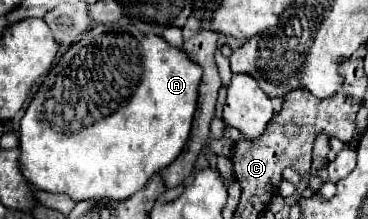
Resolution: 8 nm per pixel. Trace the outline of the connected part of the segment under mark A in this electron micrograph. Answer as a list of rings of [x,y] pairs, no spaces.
[[[96,24],[80,42],[76,42],[60,60],[58,64],[48,72],[44,78],[42,86],[34,94],[24,118],[20,120],[20,170],[24,178],[38,190],[52,192],[52,194],[68,194],[76,202],[80,200],[98,200],[98,198],[110,198],[110,200],[124,200],[138,192],[146,182],[160,172],[164,166],[174,162],[178,158],[180,150],[188,142],[188,134],[192,128],[192,118],[196,112],[196,102],[198,102],[198,86],[202,78],[202,68],[196,62],[190,62],[186,58],[182,48],[170,46],[164,38],[160,36],[146,36],[146,34],[136,34],[136,32],[126,32],[120,28],[120,24]]]

